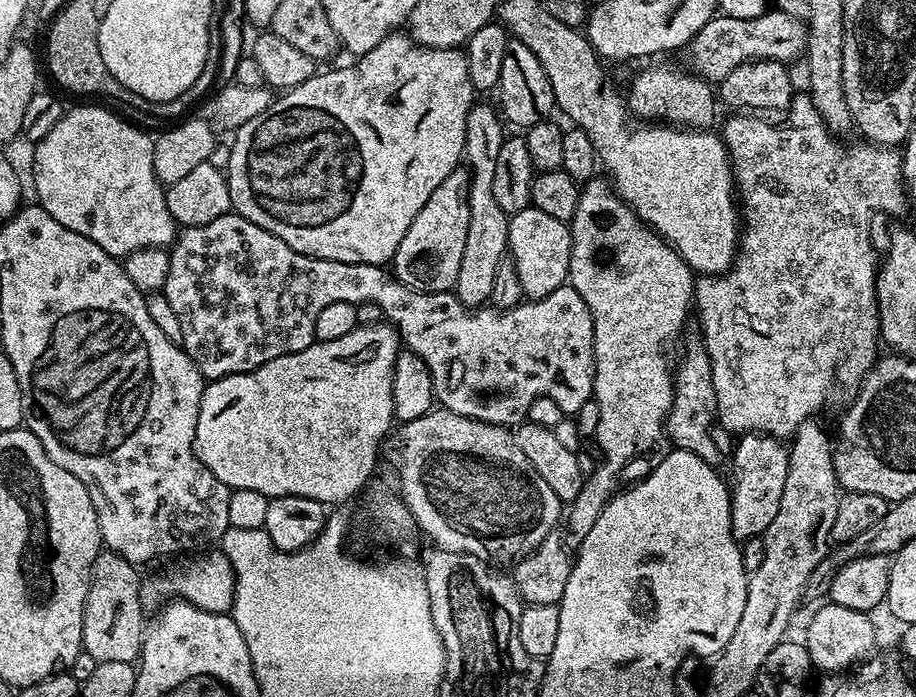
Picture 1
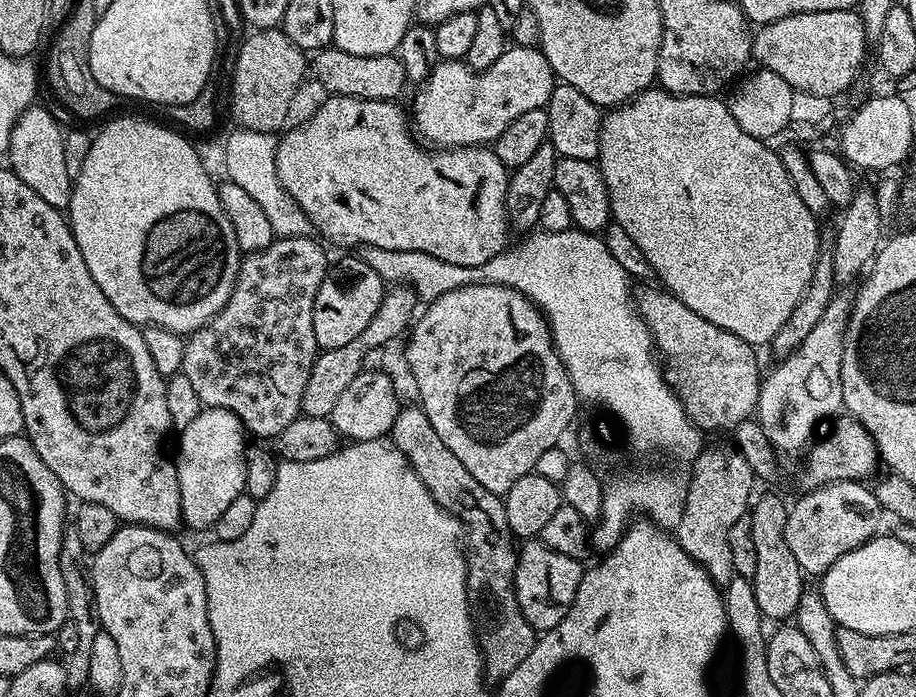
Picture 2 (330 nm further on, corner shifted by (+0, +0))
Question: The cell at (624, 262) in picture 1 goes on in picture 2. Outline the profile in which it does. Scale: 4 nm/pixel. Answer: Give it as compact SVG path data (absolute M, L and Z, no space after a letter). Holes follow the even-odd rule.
M644 286L635 293L636 309L652 332L656 341L657 353L662 357L664 378L672 387L677 398L682 402L689 418L705 433L715 428L736 429L740 423L749 419L756 411L762 371L756 361L757 349L746 343L738 334L730 334L730 330L722 330L722 326L714 326L714 322L706 322L702 314L694 314L690 306L660 286Z

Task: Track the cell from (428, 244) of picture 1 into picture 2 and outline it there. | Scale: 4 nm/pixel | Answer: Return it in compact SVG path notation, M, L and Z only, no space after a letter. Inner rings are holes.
M401 282L397 288L389 287L378 306L378 314L374 314L374 318L370 318L366 330L362 330L362 334L358 334L358 338L346 342L346 346L323 349L317 355L314 366L310 370L310 379L306 381L306 391L302 393L300 403L301 413L306 416L331 417L334 405L337 404L338 397L346 391L346 386L350 386L350 382L354 382L354 378L359 372L365 371L366 354L370 354L370 350L378 350L391 345L391 340L398 339L400 335L401 339L409 331L418 312L416 304L418 305L418 297L415 288L404 282Z

